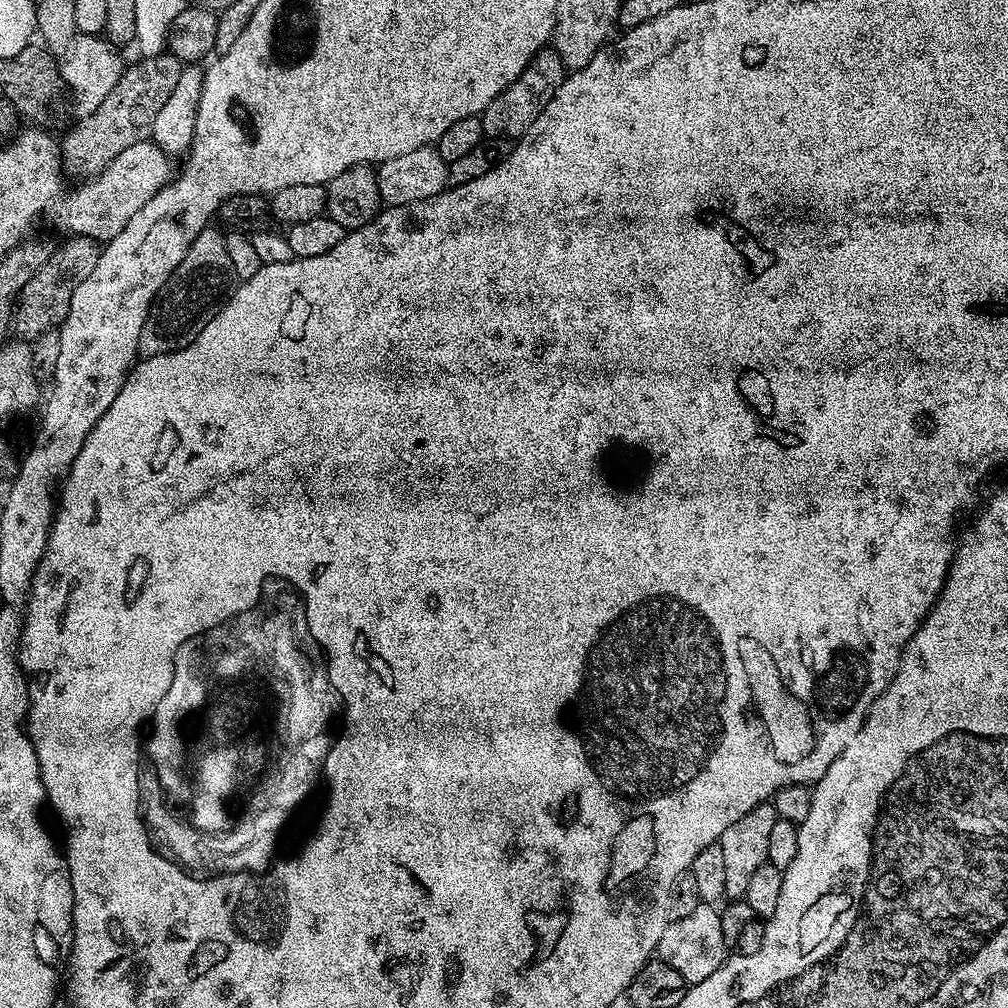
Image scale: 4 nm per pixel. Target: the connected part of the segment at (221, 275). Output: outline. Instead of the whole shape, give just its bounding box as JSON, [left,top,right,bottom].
[140,226,234,357]

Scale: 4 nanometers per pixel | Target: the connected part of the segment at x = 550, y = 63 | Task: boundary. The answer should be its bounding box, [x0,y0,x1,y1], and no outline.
[480,46,565,142]

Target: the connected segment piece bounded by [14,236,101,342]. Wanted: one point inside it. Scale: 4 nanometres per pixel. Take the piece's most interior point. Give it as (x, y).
(43, 304)

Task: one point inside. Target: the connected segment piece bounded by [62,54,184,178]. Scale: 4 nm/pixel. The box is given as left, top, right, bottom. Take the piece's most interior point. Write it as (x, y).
(126, 117)

